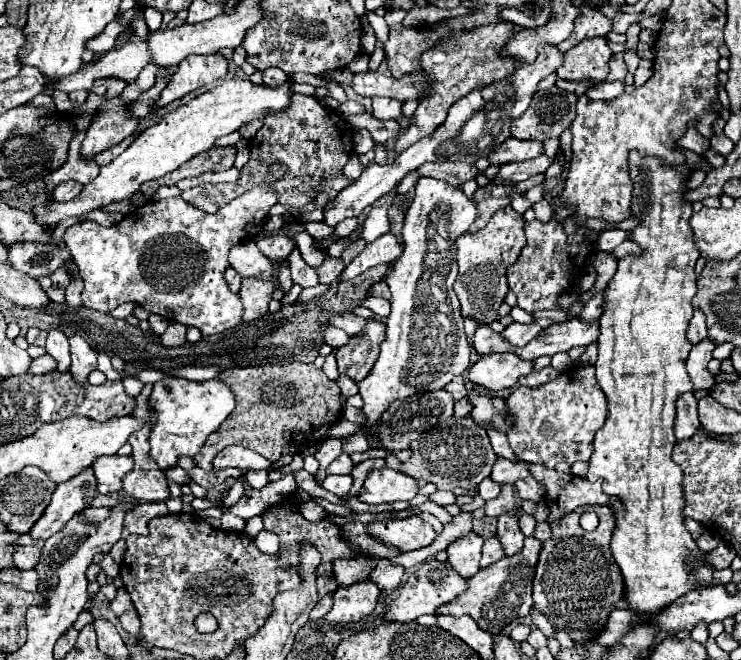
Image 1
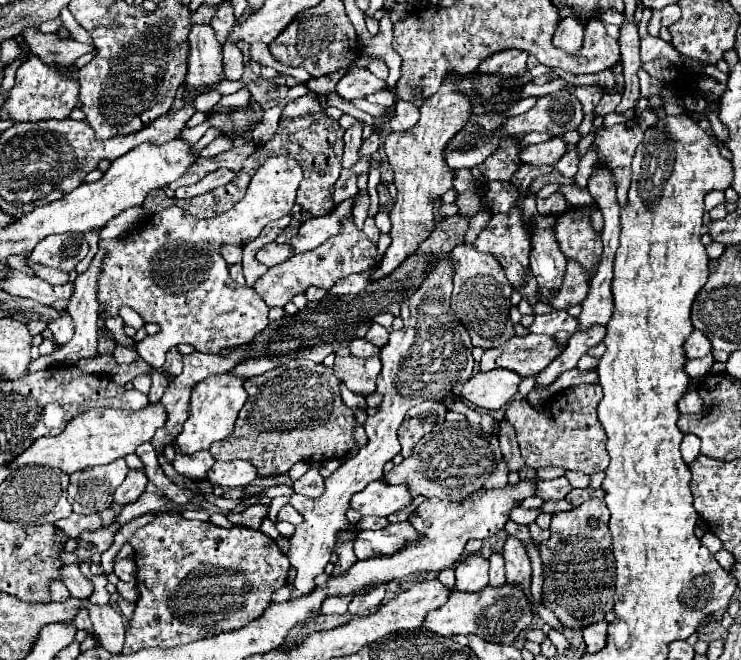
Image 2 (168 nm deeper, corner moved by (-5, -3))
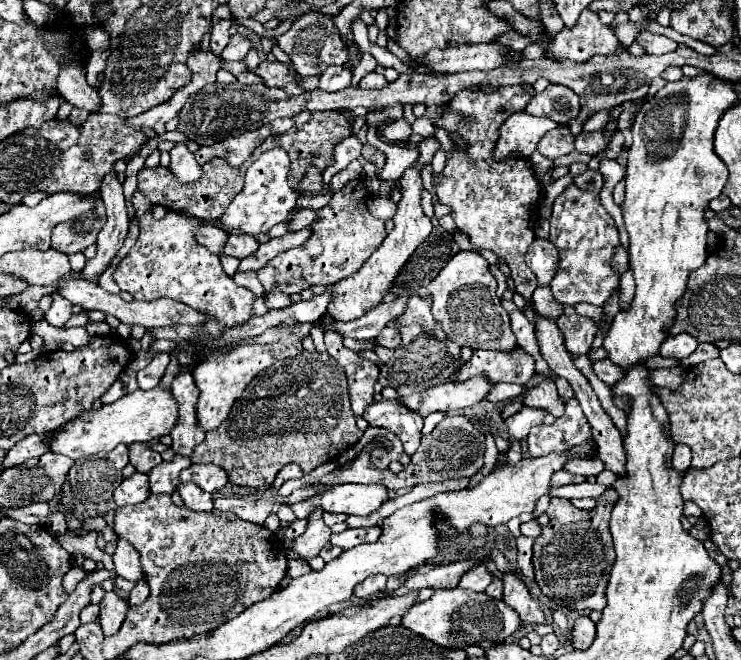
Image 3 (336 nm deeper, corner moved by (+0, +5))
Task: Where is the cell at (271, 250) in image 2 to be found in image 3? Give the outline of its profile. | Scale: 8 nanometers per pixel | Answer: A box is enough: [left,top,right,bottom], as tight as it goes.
[223,234,259,260]

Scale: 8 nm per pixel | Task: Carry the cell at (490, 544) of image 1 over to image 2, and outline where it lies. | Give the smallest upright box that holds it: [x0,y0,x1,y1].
[490,554,504,588]

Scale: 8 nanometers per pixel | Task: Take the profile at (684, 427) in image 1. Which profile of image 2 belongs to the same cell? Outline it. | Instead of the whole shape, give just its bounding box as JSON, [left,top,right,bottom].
[682,434,700,466]

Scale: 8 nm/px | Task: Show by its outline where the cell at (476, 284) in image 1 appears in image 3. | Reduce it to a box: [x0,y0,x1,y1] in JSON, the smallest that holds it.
[419,250,517,352]

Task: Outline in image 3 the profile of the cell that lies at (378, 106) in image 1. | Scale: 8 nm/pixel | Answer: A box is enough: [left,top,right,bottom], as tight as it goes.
[359,72,387,88]

